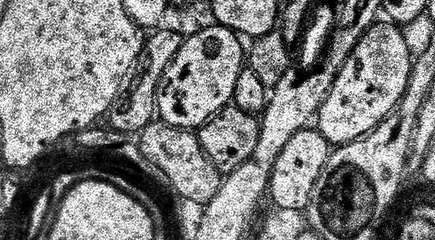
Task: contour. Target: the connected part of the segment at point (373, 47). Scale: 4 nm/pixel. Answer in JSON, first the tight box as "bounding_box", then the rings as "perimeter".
{"bounding_box":[318,22,414,146],"perimeter":[[[378,22],[361,38],[358,46],[338,74],[318,117],[319,135],[329,145],[339,146],[369,136],[387,116],[400,107],[403,100],[414,59],[414,48],[408,45],[401,29],[391,22]]]}

